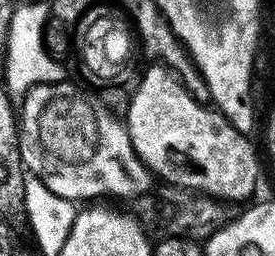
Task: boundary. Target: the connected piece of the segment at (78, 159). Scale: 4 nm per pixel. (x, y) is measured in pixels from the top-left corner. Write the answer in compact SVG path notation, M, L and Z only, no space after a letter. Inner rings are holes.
M64 79L62 81L35 85L28 93L22 94L21 101L23 101L23 106L18 106L17 124L19 127L19 154L23 160L24 170L35 175L37 179L39 179L49 191L53 191L55 195L59 195L61 198L74 203L87 203L92 199L107 199L103 197L132 197L132 199L138 199L144 195L150 194L152 192L151 180L153 180L153 174L151 170L147 168L147 164L137 155L137 151L133 147L133 143L127 134L126 124L124 124L120 118L118 121L118 119L115 118L118 116L116 116L112 110L108 109L94 92L86 93L83 89L86 88L84 88L82 84L76 83L71 79Z

